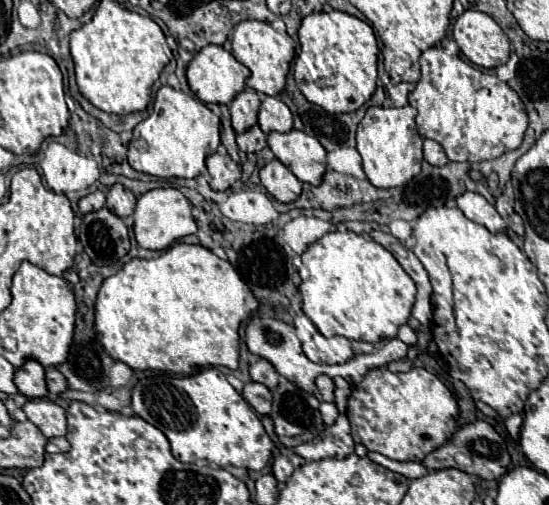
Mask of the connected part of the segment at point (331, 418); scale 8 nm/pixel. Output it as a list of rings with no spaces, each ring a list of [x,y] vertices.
[[[323,402],[321,404],[321,416],[323,416],[323,422],[327,424],[327,426],[331,426],[331,422],[335,422],[335,418],[339,416],[339,412],[337,412],[337,406],[331,402],[331,404],[327,404],[327,402]]]

